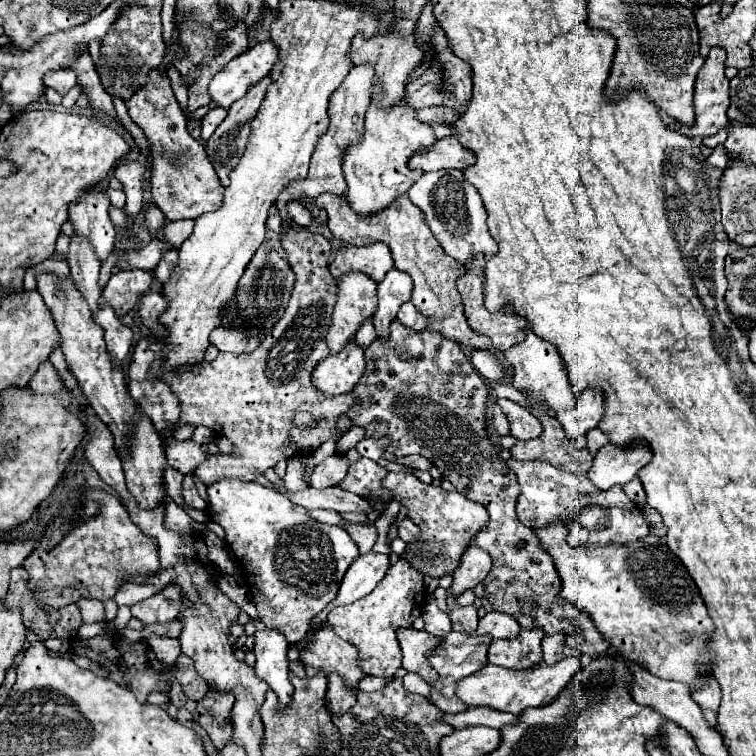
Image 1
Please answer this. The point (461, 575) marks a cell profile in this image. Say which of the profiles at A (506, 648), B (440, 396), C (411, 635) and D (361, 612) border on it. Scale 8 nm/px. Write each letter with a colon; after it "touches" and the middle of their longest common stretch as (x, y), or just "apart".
A: apart
B: touches (490, 558)
C: apart
D: apart

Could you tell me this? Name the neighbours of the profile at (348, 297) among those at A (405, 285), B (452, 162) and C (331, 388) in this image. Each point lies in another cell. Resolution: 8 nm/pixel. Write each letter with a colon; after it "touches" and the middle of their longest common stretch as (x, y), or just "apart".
A: touches (377, 300)
B: apart
C: touches (342, 349)

